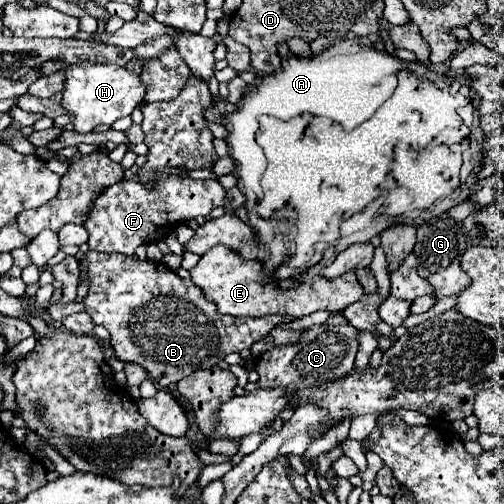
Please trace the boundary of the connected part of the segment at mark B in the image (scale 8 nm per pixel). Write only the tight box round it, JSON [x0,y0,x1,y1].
[83,252,269,390]

